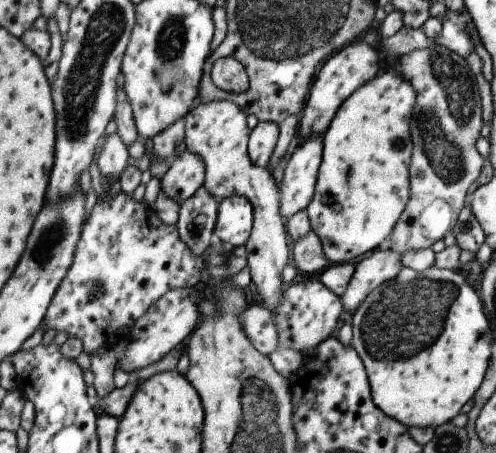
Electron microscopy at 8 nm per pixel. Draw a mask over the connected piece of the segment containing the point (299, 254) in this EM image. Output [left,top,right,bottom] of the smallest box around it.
[292,231,328,275]

